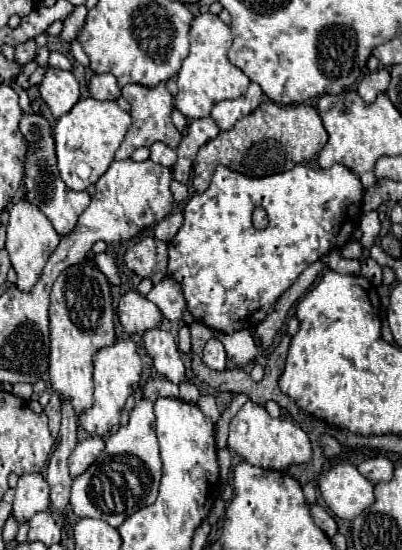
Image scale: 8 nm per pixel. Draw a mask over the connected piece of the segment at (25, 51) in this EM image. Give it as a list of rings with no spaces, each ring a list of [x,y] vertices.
[[[30,39],[30,41],[16,47],[16,61],[26,65],[28,61],[32,61],[36,57],[36,51],[38,51],[38,45],[36,45],[34,39]]]

